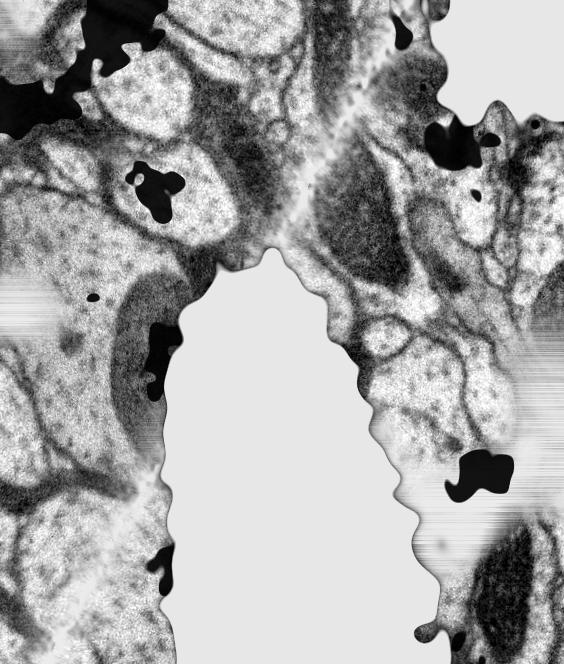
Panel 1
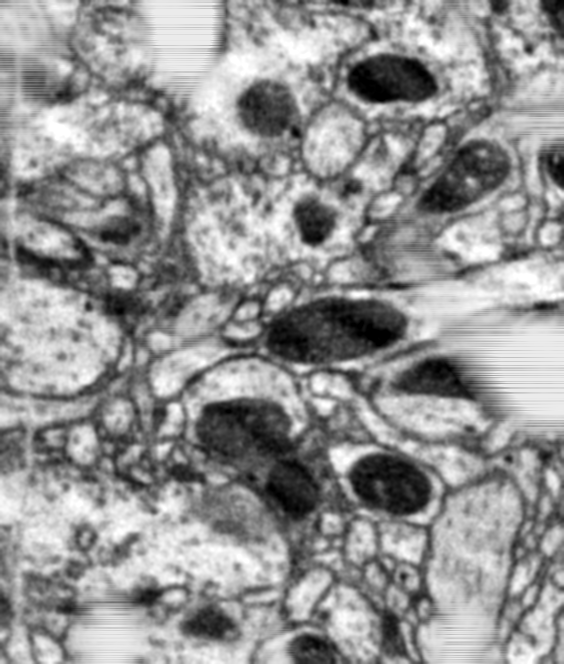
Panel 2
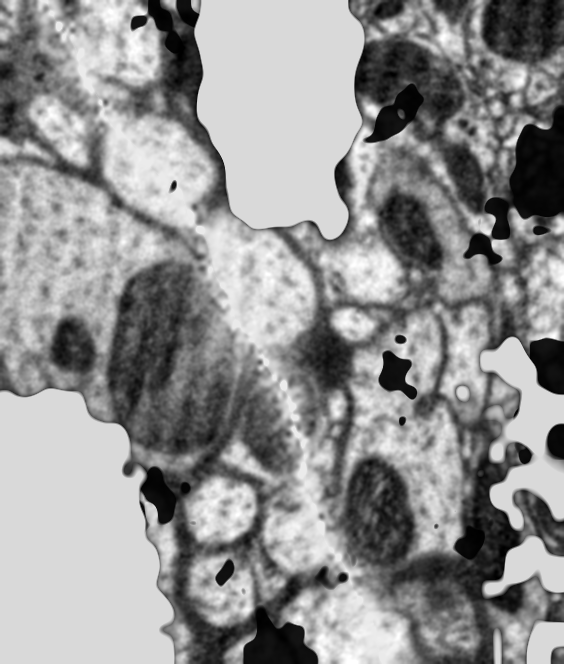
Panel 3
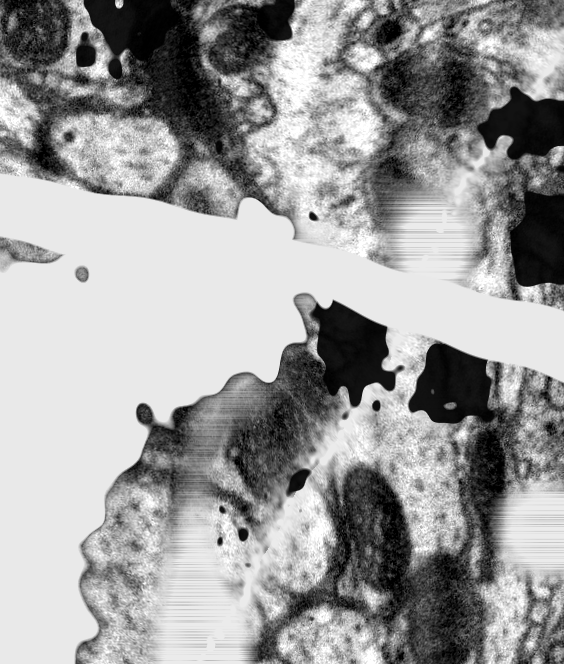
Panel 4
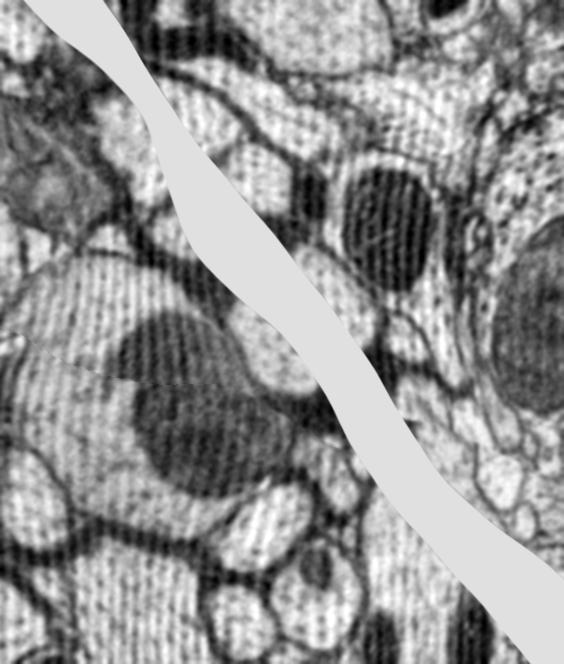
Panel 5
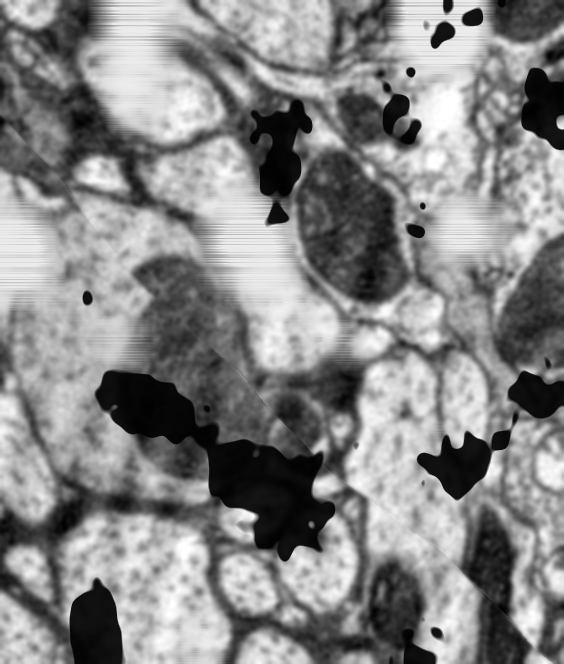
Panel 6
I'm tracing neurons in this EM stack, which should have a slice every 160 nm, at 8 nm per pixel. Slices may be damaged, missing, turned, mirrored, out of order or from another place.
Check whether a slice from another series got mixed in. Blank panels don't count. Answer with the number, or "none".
2

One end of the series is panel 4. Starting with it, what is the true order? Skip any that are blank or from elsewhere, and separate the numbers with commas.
4, 3, 1, 6, 5

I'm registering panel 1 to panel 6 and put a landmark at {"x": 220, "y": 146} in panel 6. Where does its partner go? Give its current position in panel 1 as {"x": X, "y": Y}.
{"x": 209, "y": 170}

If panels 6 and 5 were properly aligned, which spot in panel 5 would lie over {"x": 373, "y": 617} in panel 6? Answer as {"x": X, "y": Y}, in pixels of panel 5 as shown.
{"x": 365, "y": 628}

